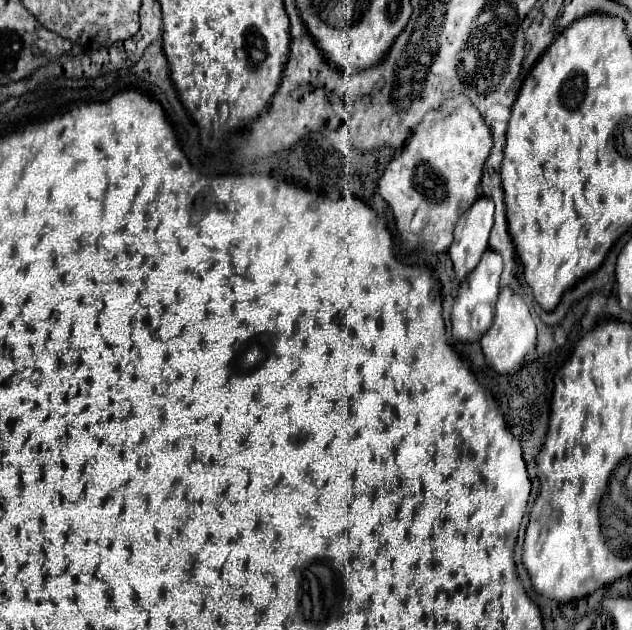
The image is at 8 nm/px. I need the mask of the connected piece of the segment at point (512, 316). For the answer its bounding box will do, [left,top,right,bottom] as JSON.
[480,287,536,375]

